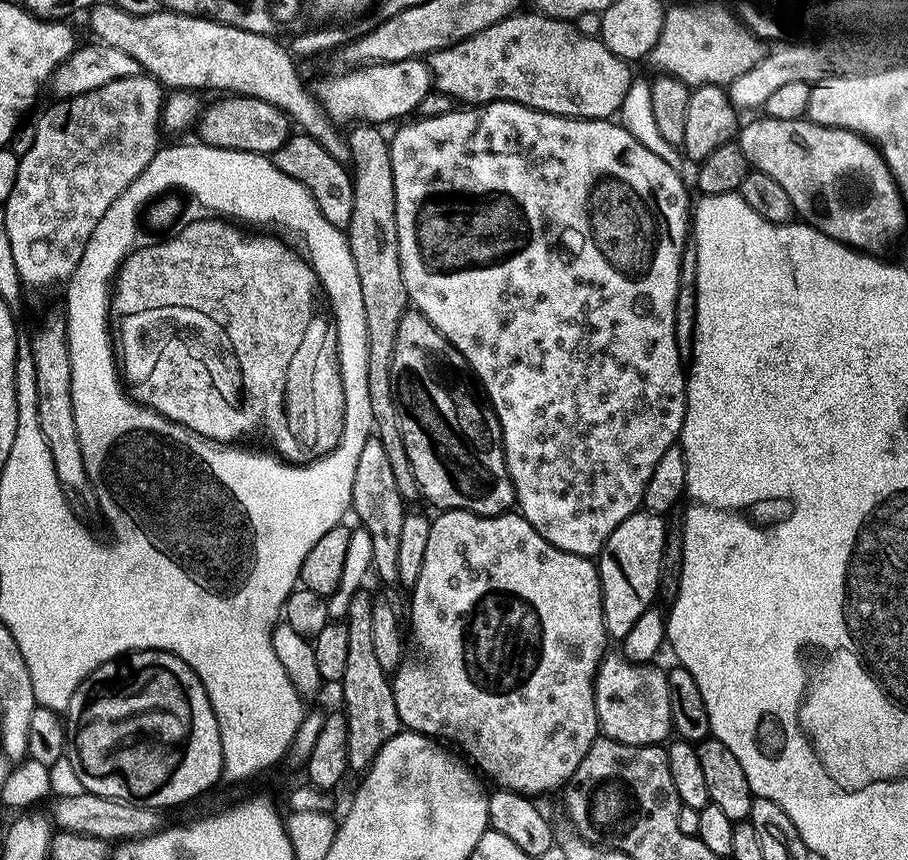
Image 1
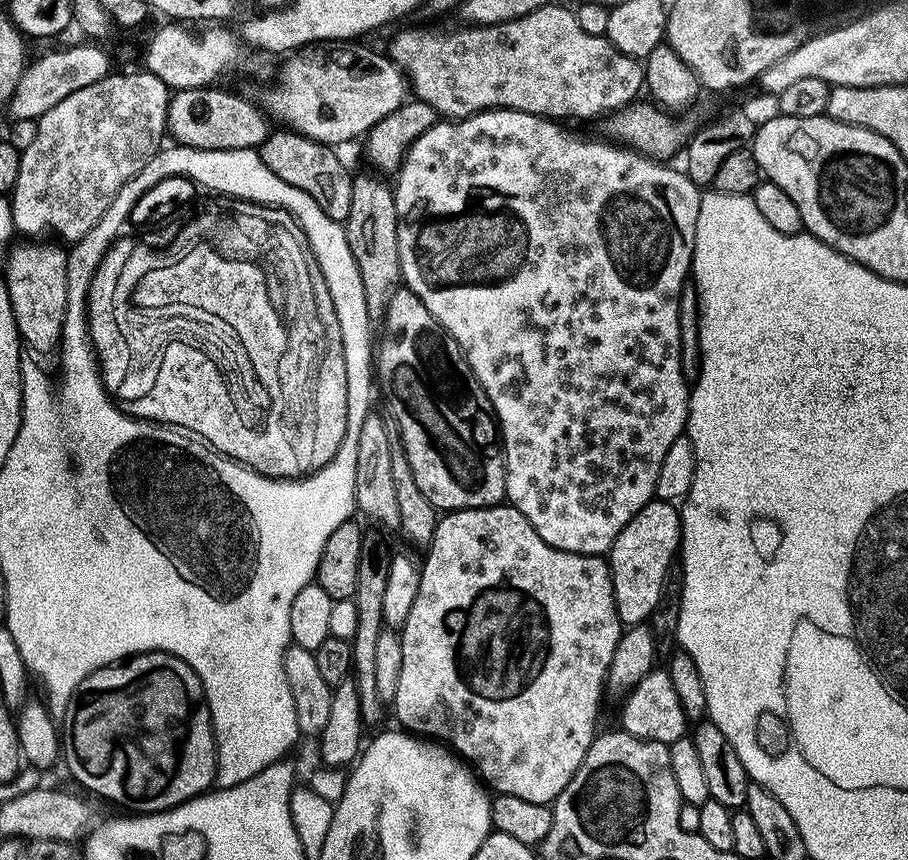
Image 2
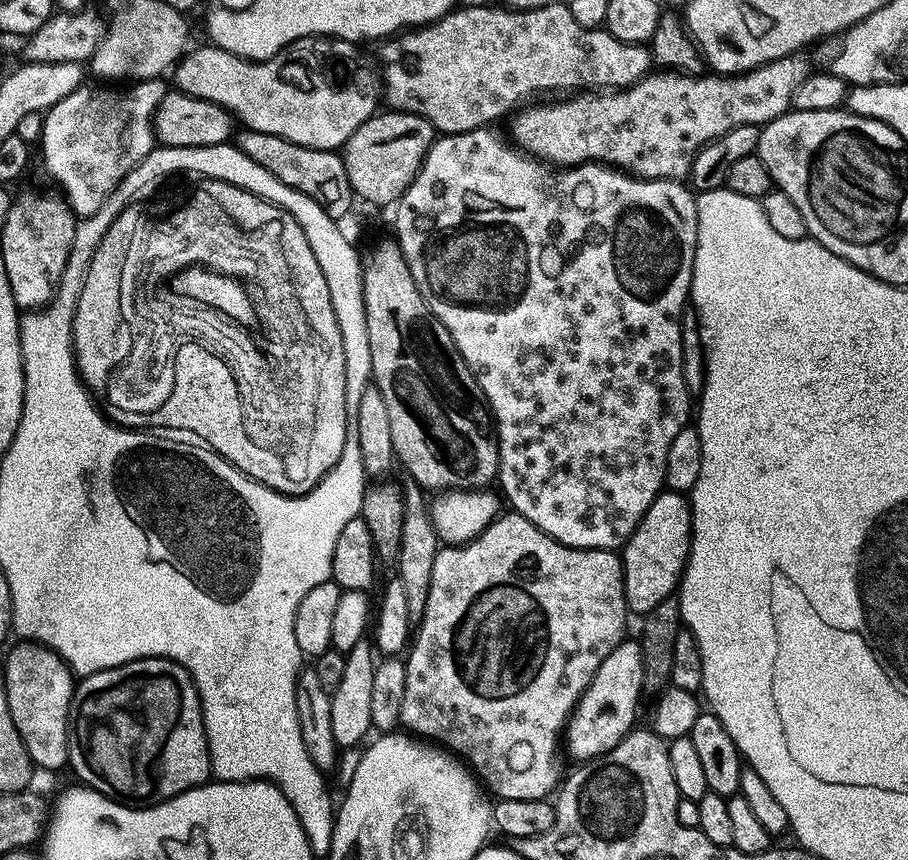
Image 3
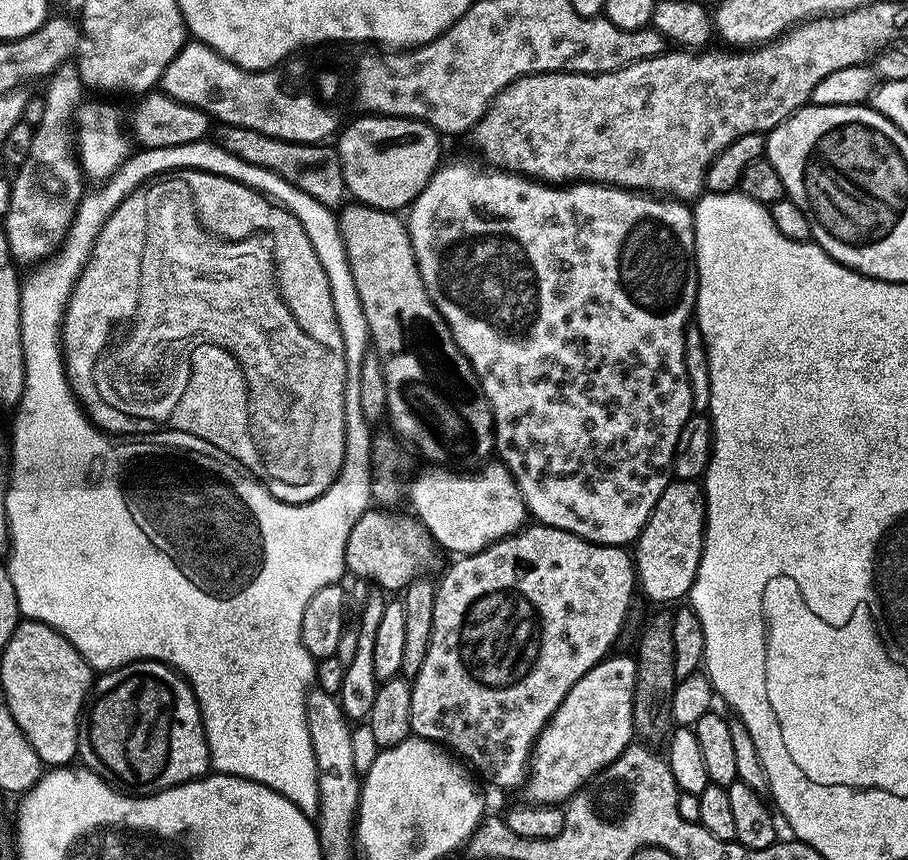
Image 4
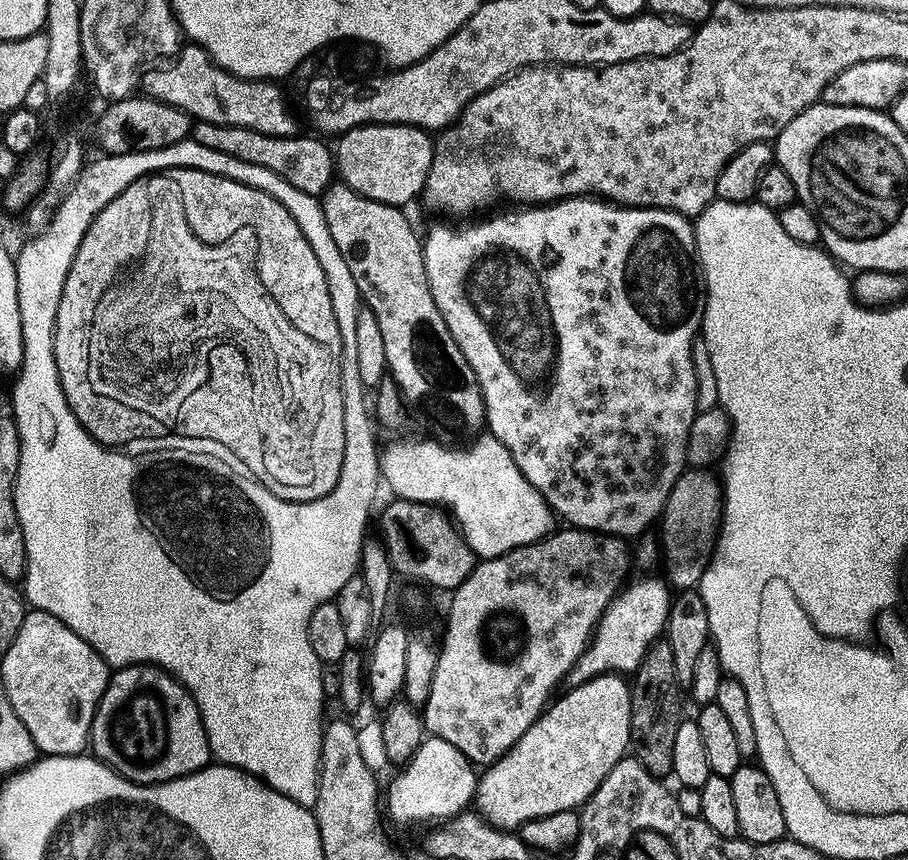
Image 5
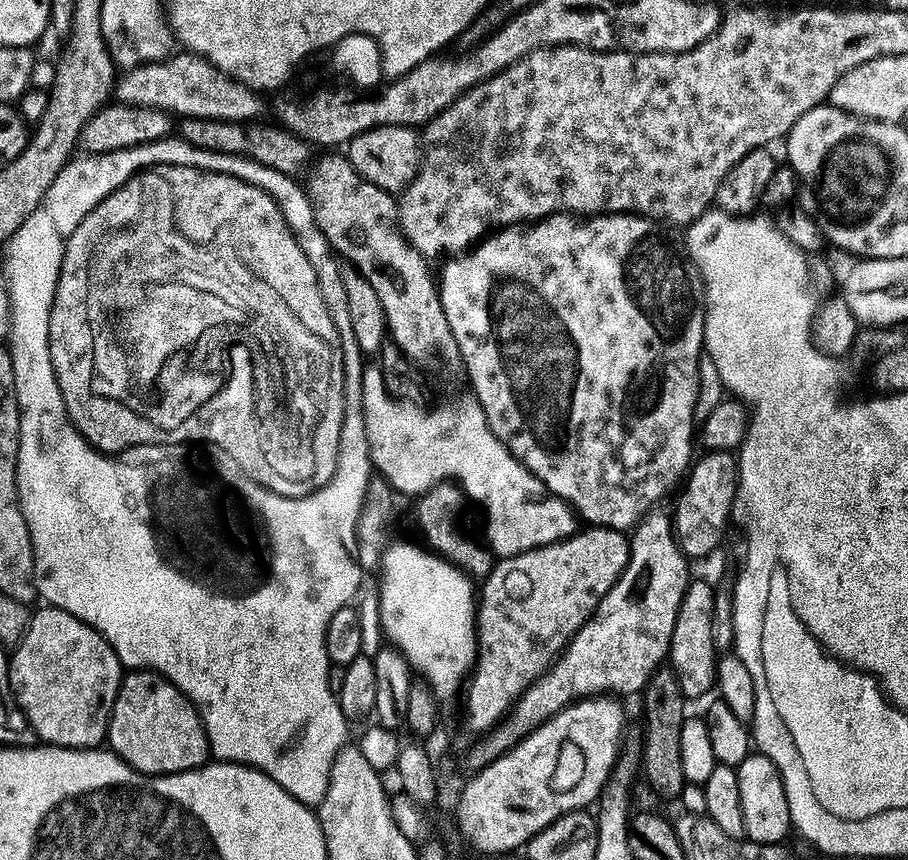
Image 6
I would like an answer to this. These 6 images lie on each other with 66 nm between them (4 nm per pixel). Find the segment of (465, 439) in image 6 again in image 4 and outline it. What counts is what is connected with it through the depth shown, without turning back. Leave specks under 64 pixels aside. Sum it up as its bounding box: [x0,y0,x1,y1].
[408,463,530,558]

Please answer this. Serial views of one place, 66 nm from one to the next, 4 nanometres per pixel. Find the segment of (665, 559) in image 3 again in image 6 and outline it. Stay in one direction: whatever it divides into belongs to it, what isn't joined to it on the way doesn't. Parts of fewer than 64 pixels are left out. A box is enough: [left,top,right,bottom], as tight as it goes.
[674,452,738,561]

